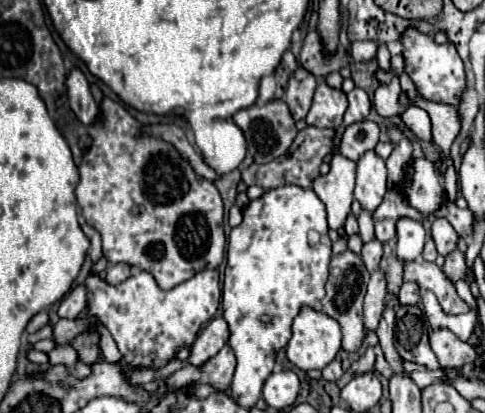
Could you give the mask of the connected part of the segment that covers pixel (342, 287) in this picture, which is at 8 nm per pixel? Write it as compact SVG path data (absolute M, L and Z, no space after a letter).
M345 251L331 261L331 275L327 281L327 295L323 299L323 313L333 317L341 329L343 329L343 349L349 353L355 353L361 349L363 339L367 335L367 329L363 325L363 297L367 291L367 281L369 281L369 271L365 269L363 261L359 255Z

